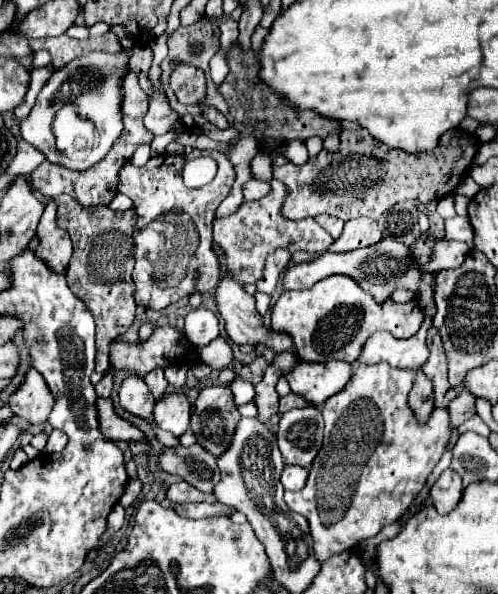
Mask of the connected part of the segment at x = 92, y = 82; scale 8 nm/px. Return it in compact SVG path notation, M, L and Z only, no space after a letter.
M124 49L120 53L106 53L106 51L94 51L94 53L88 53L88 55L82 55L82 57L76 57L74 61L70 61L66 67L58 69L52 73L52 77L46 81L46 85L42 87L42 91L38 93L38 99L36 99L36 105L32 107L30 115L20 123L20 133L24 137L24 141L28 141L30 145L34 145L36 149L40 149L48 161L52 163L58 163L72 169L74 161L62 157L54 145L54 133L52 133L52 121L54 121L54 115L56 111L68 103L74 103L78 113L82 117L90 117L90 121L96 125L96 131L100 135L100 143L98 147L102 147L102 153L94 155L90 159L90 165L92 161L98 161L102 159L108 149L112 147L112 143L120 137L122 133L122 111L120 111L120 101L122 101L122 77L126 77L128 73L128 61L132 57L132 51L130 49Z

